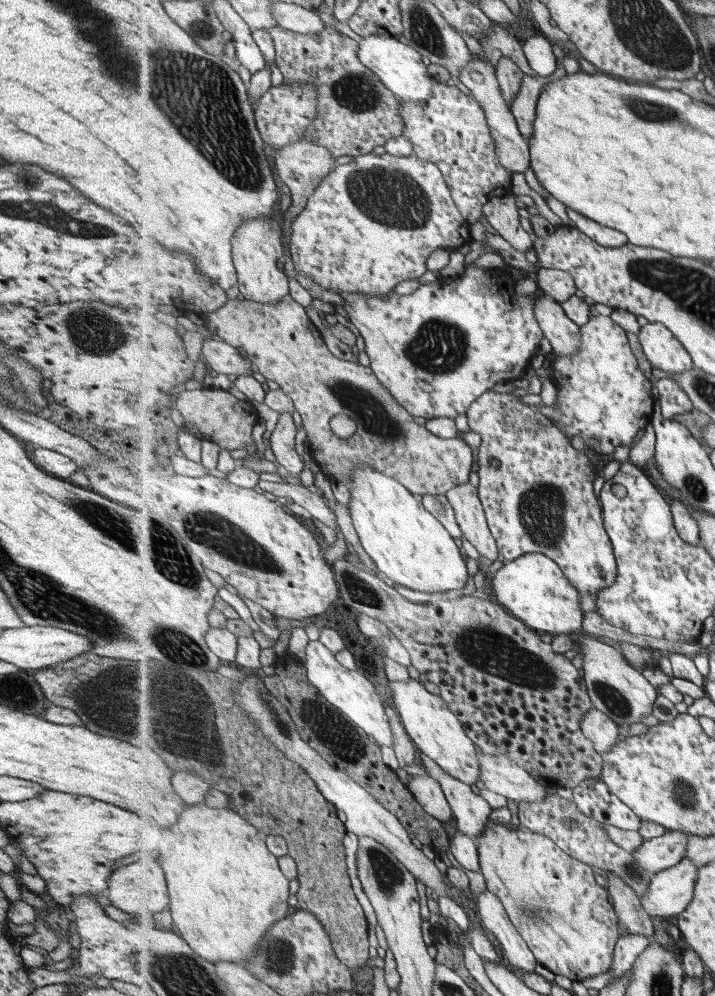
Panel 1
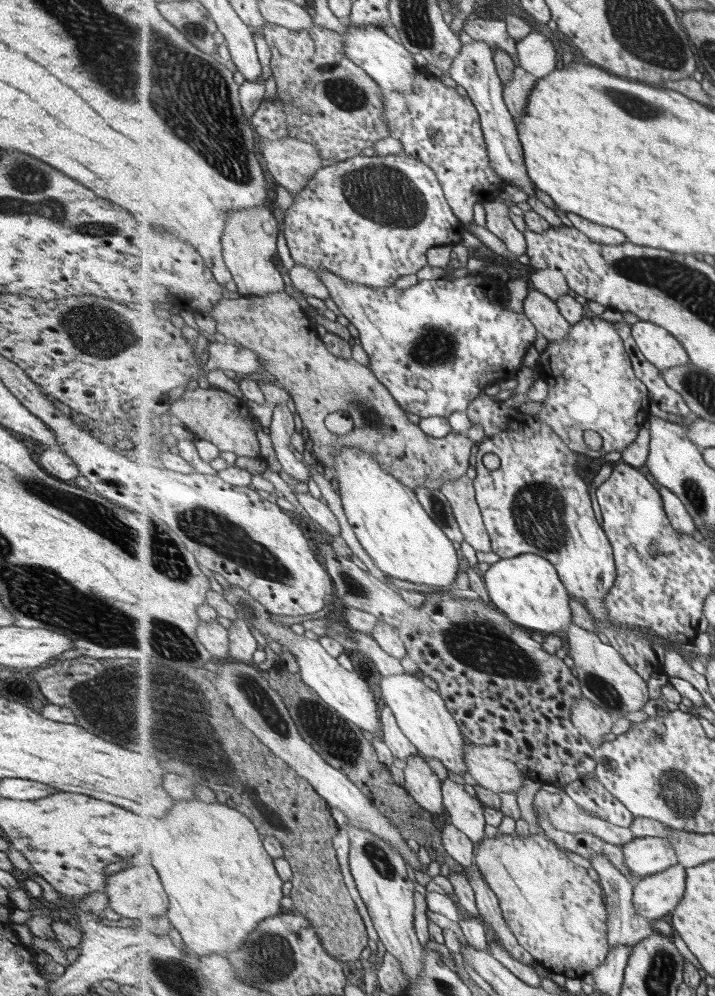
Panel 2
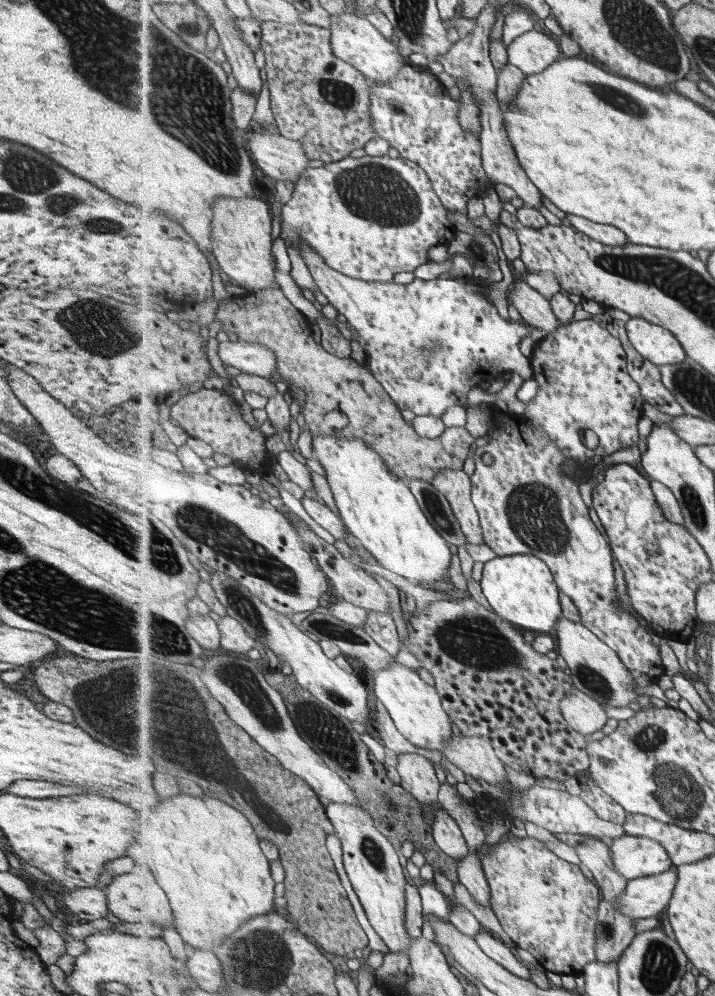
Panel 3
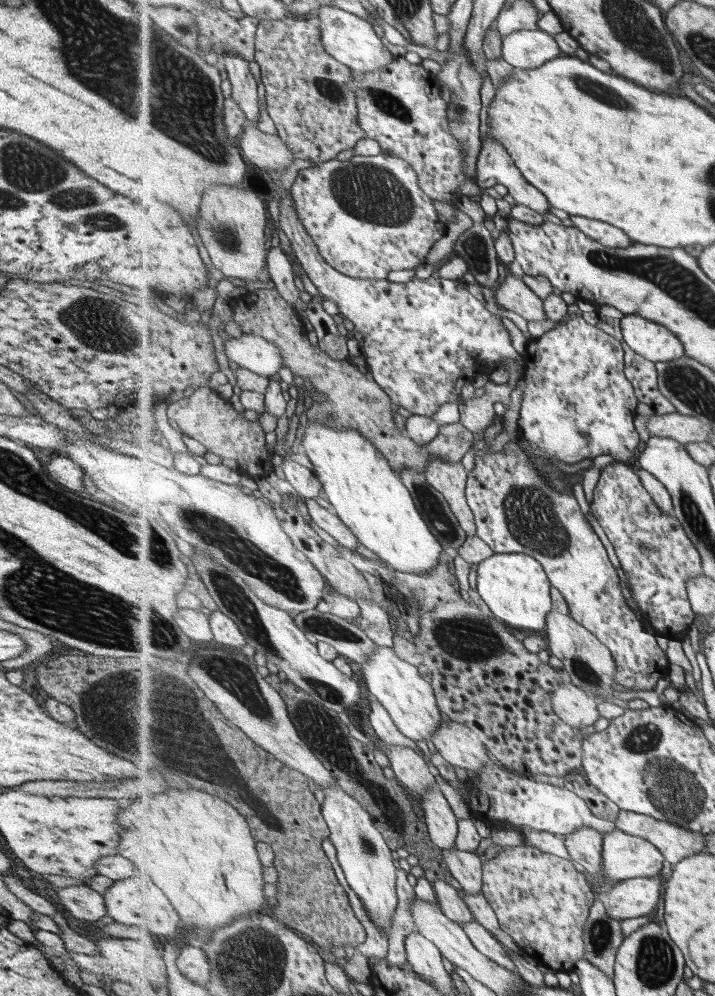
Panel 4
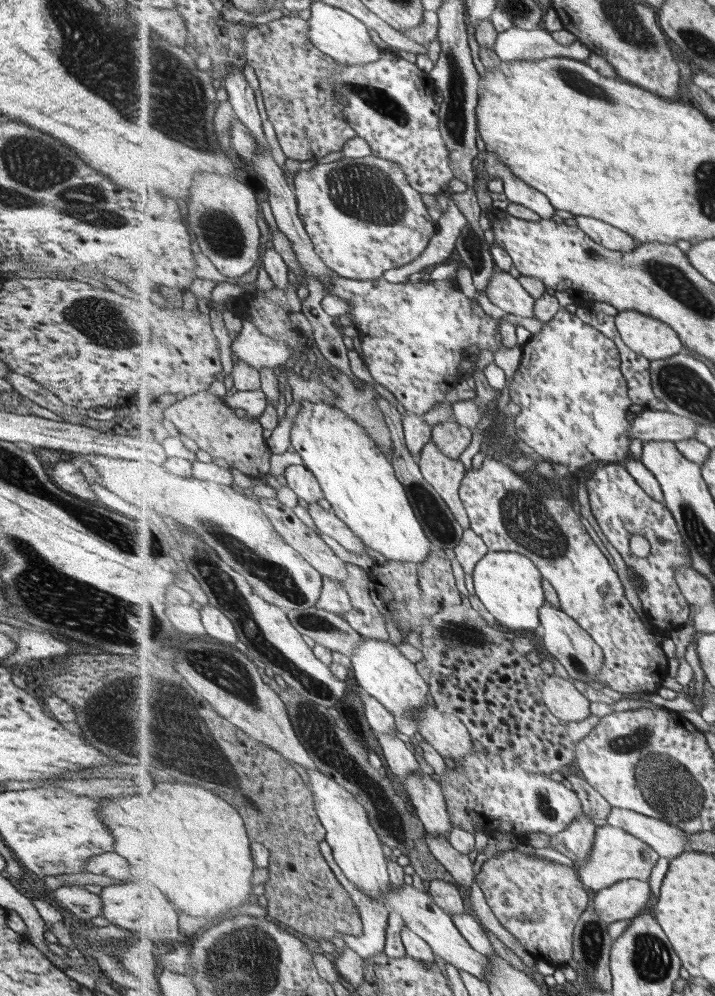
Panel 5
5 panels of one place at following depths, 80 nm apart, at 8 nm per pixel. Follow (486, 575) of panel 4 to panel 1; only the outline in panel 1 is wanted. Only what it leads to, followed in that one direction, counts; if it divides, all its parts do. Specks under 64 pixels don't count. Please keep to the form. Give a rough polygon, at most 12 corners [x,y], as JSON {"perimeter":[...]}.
{"perimeter":[[543,553],[504,561],[496,600],[536,631],[583,628],[580,590]]}

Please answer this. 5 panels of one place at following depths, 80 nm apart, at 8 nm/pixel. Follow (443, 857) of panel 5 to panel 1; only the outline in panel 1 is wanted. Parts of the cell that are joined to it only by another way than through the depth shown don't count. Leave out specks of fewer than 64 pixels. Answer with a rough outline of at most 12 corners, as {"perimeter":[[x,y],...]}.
{"perimeter":[[482,892],[476,913],[500,942],[508,966],[523,979],[535,953],[511,922],[501,899]]}

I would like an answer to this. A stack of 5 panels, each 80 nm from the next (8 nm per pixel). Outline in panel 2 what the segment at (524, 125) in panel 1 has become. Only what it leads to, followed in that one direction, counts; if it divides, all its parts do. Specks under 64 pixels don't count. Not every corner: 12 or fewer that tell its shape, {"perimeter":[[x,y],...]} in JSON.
{"perimeter":[[514,68],[504,97],[515,118],[528,113],[529,97],[540,78]]}

